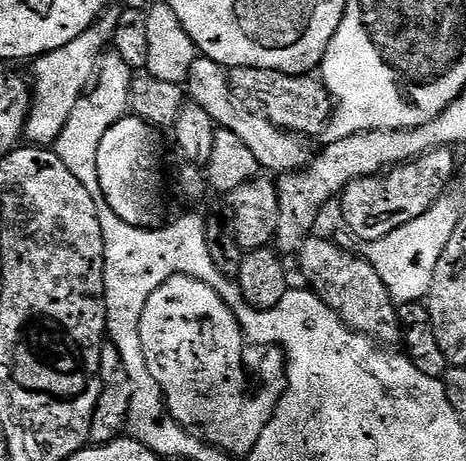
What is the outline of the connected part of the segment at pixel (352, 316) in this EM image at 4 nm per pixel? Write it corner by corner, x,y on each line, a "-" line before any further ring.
311,237
303,243
300,258
302,271
310,278
309,286
314,294
321,297
353,331
368,335
371,340
382,345
394,345
390,343
397,339
399,342
403,338
402,325
398,321
398,307
389,296
389,291
376,269
361,254
353,255
326,239

